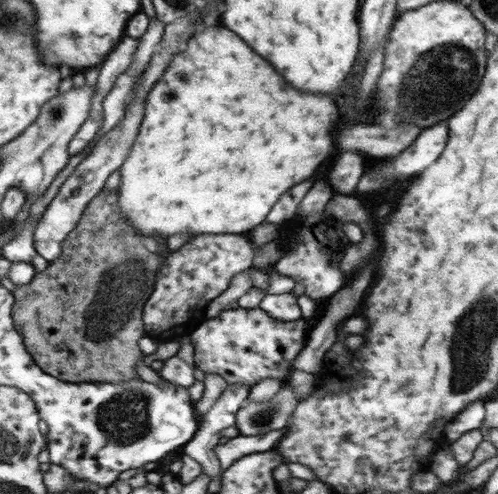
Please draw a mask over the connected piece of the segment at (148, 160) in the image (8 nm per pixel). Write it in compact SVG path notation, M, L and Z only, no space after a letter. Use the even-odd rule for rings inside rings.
M218 23L208 26L200 33L192 34L183 44L180 51L174 54L162 72L159 83L155 83L146 94L144 105L144 117L136 135L136 141L132 143L132 149L128 153L126 163L120 167L120 213L124 213L130 225L140 235L178 235L178 233L235 233L244 235L244 231L256 227L262 223L274 201L288 191L292 185L308 179L314 169L332 153L332 135L338 125L338 109L332 101L332 97L320 97L312 93L304 93L294 89L292 85L284 85L284 79L250 47L240 41L238 35L232 31L220 27Z

